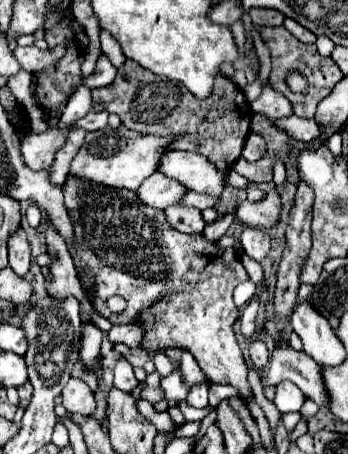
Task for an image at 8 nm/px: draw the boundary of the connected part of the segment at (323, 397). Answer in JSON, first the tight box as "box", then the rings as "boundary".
{"box":[262,345,330,405],"boundary":[[[290,345],[276,347],[270,359],[268,375],[262,377],[264,387],[276,387],[282,381],[296,383],[302,393],[308,393],[318,405],[328,405],[330,397],[322,379],[322,371],[304,351],[294,351]]]}

